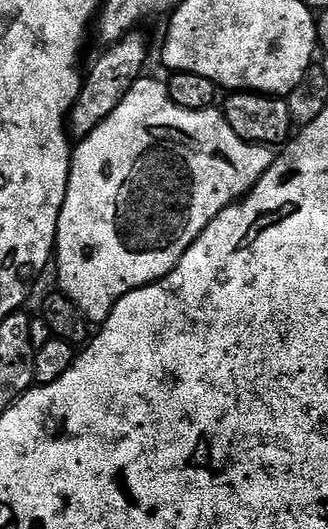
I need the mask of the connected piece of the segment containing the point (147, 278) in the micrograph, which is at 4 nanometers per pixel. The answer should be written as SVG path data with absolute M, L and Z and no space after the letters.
M151 76L139 78L134 84L134 88L130 88L130 92L126 92L122 104L118 104L118 108L114 108L114 112L110 112L110 116L90 136L79 139L72 151L70 180L66 188L66 200L62 204L62 212L58 216L58 232L56 233L56 249L54 251L54 270L56 266L56 274L60 277L59 293L65 294L87 316L89 323L105 322L110 316L114 304L118 304L118 300L122 300L122 296L143 286L148 286L152 282L159 282L170 273L182 260L182 256L190 248L190 244L194 244L194 240L198 240L198 236L202 236L205 228L228 206L243 198L245 194L250 193L256 187L258 180L272 167L273 157L273 147L255 146L242 140L238 136L238 132L234 132L234 128L230 128L230 124L219 109L187 110L178 108L178 104L174 104L174 100L170 100L170 92L163 81L155 82Z

